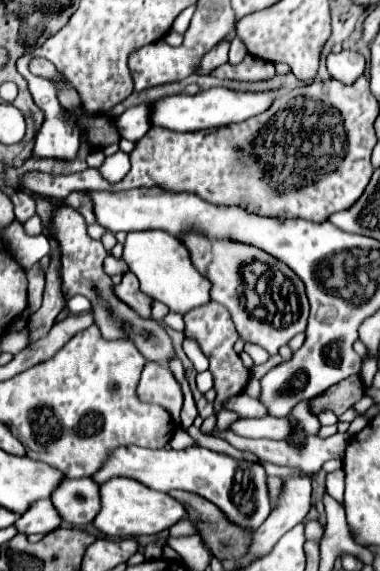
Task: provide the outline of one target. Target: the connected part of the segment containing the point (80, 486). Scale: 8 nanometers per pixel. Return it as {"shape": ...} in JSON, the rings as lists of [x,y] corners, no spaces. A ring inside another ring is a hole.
{"shape":[[[65,478],[53,492],[51,500],[61,518],[73,526],[91,524],[97,510],[101,510],[99,484],[95,484],[91,478]]]}

